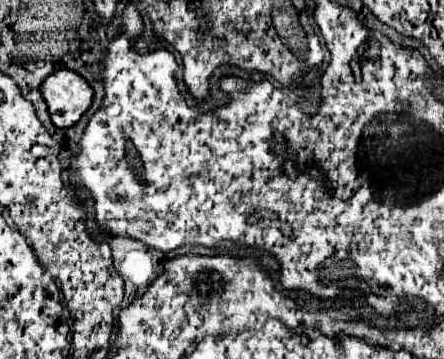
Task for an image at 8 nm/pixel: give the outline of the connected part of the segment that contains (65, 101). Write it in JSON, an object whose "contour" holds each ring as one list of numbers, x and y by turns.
{"contour":[[64,68,52,72,40,84,40,94,48,104,48,112,56,128,76,124,92,102,92,88,88,82,80,74]]}

